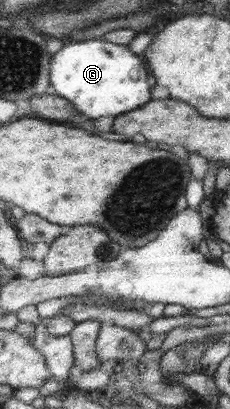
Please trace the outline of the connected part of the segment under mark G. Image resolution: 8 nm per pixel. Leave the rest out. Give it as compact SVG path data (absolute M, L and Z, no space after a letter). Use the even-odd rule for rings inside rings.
M104 38L65 42L52 57L49 92L67 100L79 114L92 120L113 118L149 102L144 64L130 54L127 46L104 42Z

